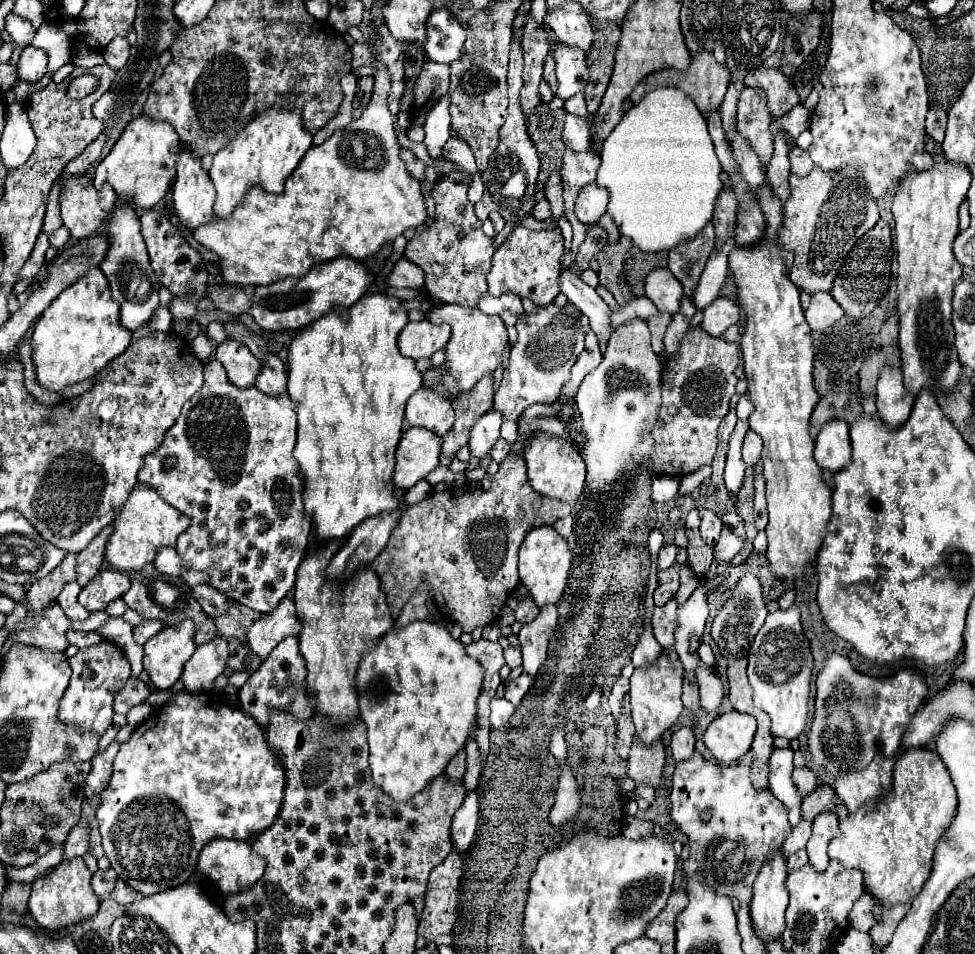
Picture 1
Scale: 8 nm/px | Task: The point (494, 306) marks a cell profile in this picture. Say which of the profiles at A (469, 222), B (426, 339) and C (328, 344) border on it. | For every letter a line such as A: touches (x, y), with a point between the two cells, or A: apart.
A: touches (480, 298)
B: apart
C: apart

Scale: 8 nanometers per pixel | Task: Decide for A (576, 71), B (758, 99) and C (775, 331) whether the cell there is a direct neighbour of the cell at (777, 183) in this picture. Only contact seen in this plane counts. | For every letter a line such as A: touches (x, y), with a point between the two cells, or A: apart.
A: apart
B: touches (772, 150)
C: touches (774, 192)

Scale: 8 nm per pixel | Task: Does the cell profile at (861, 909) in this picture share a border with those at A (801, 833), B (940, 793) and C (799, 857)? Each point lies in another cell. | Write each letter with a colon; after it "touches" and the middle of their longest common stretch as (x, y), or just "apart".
A: apart
B: touches (871, 894)
C: apart

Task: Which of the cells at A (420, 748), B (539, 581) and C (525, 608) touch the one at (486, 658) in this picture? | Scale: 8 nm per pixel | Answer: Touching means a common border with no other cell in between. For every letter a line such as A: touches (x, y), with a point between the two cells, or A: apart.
A: touches (482, 677)
B: apart
C: apart

